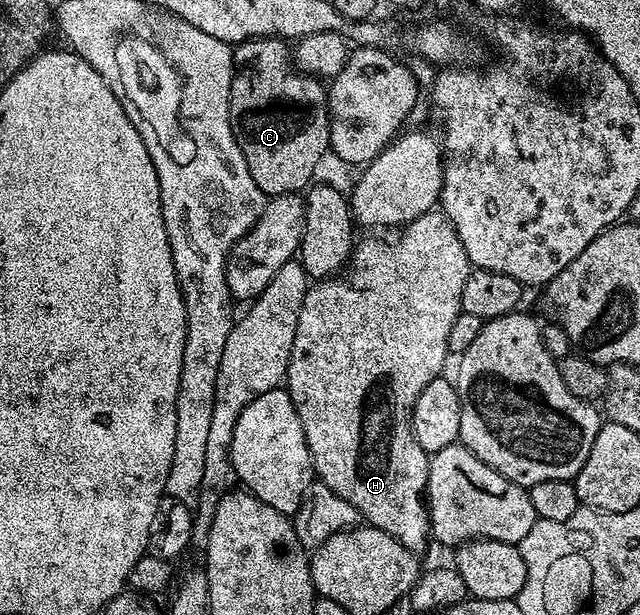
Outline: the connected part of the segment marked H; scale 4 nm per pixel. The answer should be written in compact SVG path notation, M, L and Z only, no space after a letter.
M433 210L414 218L414 222L403 225L402 233L397 240L387 244L384 240L364 240L352 249L352 259L339 274L327 278L320 278L309 287L298 314L297 333L294 335L293 350L290 351L289 368L286 377L286 387L290 398L294 402L294 410L298 410L298 418L302 422L302 430L306 434L306 446L312 455L312 470L319 483L330 486L338 498L346 498L354 510L360 512L361 517L371 527L390 534L406 550L413 554L420 554L427 544L430 544L430 525L428 509L426 507L426 482L428 481L429 453L418 446L412 433L412 407L418 400L418 394L426 390L426 382L434 382L434 378L445 371L444 359L450 356L448 343L450 330L454 327L454 318L460 313L462 302L462 286L466 286L466 278L470 271L468 255L462 250L462 241L458 239L458 230L446 218L446 214Z

